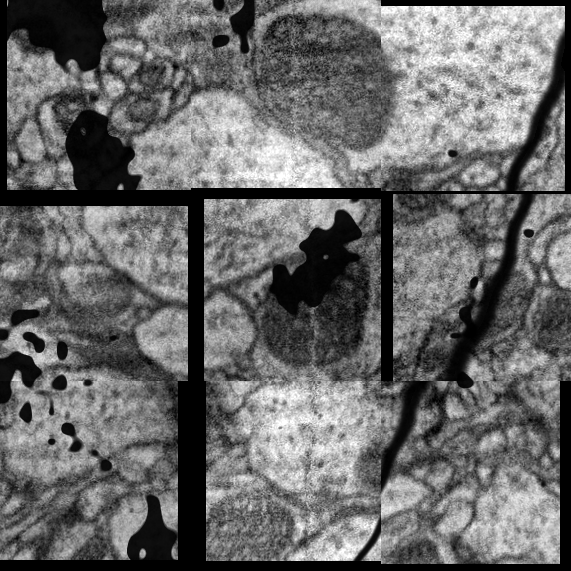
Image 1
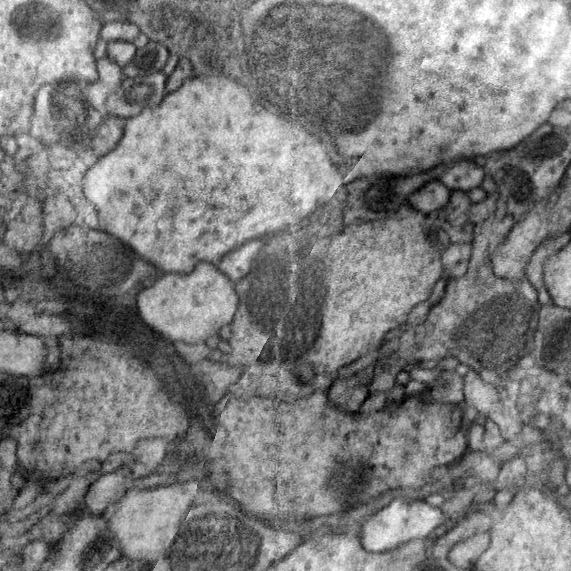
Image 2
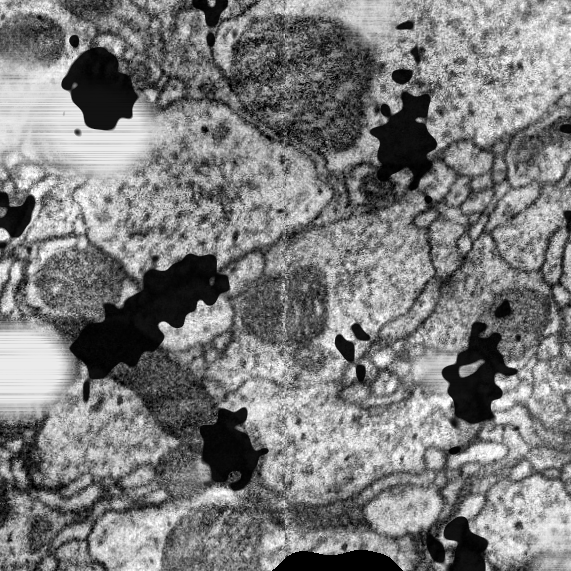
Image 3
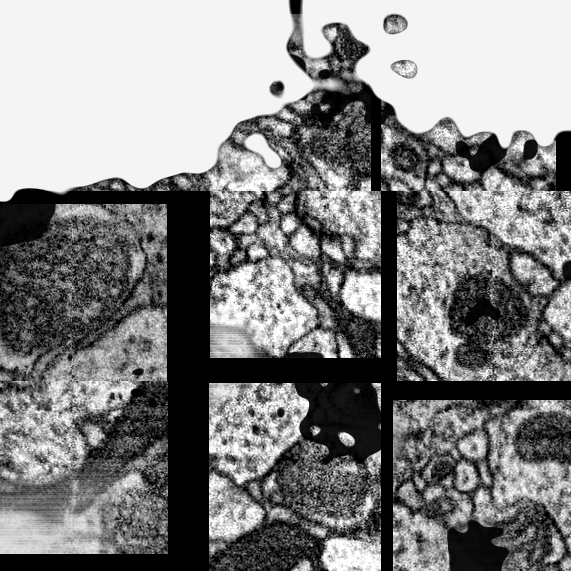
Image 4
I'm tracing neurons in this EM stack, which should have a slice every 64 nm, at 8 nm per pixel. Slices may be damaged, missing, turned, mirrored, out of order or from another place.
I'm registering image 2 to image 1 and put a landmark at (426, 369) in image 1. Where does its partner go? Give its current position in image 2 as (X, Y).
(383, 370)

